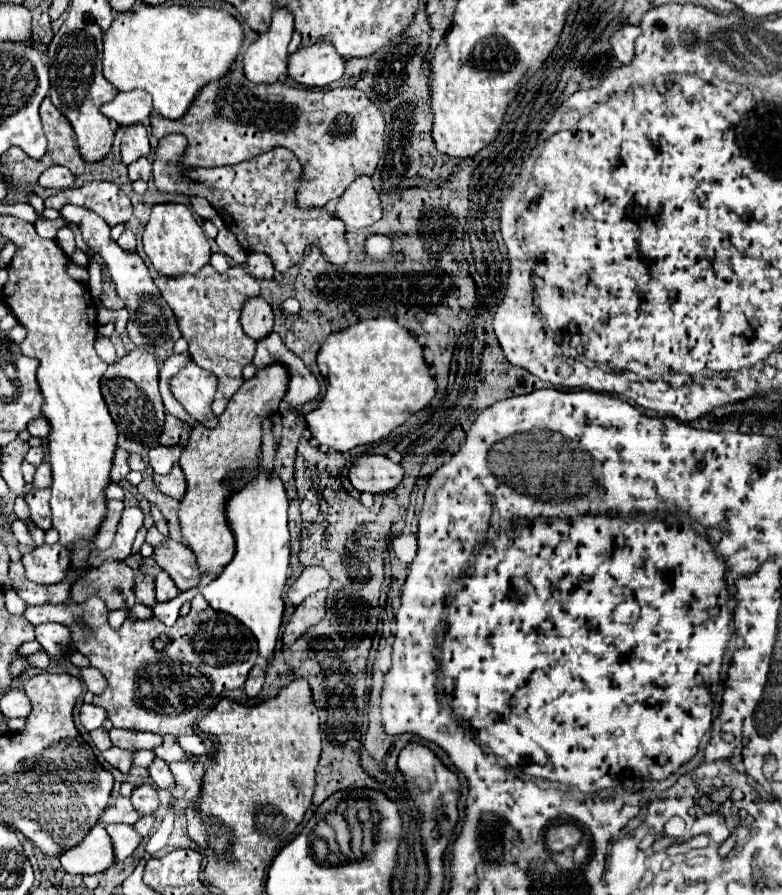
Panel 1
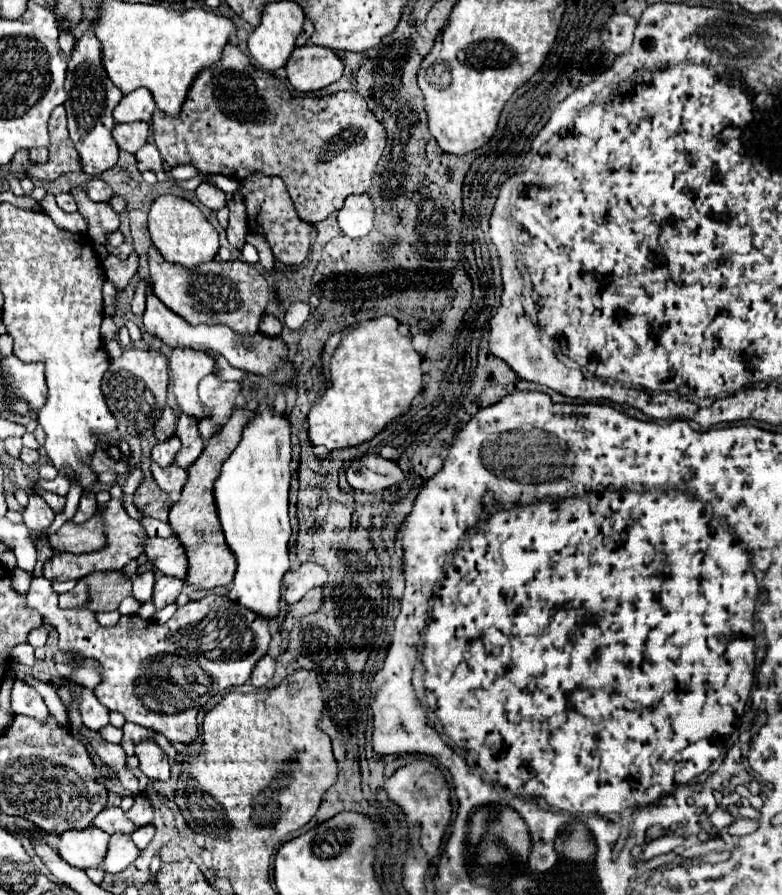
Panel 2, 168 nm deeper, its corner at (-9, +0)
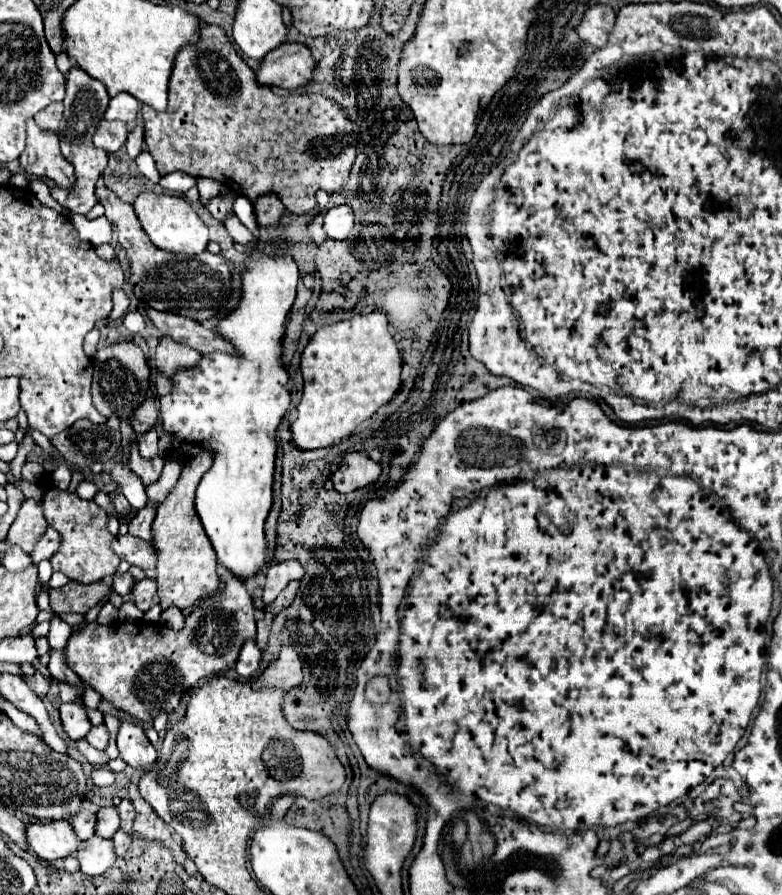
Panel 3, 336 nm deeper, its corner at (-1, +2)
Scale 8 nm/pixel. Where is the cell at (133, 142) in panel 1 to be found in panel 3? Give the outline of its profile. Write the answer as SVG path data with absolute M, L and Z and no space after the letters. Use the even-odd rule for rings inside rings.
M103 120L93 136L93 144L97 148L103 148L105 152L117 152L125 146L129 136L129 126L125 122L109 122Z

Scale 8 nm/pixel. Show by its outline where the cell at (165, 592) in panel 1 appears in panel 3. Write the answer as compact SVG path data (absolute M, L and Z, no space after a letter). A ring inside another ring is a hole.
M143 578L139 580L131 590L131 600L137 604L139 610L149 610L157 600L157 580L155 578Z

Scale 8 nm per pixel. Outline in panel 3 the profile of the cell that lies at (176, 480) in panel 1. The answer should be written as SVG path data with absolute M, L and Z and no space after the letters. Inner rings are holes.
M133 444L129 450L129 466L141 478L141 482L147 486L147 484L153 484L159 480L161 470L163 470L163 458L157 456L153 460L145 460L145 458L141 458L141 454L137 450L137 444Z

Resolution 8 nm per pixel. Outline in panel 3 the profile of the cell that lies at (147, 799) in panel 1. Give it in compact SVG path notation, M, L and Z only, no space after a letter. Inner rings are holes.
M109 806L109 808L99 808L97 810L97 834L103 836L103 838L113 838L113 834L119 830L119 824L121 824L121 818L119 818L119 812L117 808Z

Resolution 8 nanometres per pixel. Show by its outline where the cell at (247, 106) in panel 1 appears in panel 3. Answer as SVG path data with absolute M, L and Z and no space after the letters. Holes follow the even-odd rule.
M209 24L201 30L201 42L183 48L175 60L167 110L157 112L151 106L143 106L141 114L147 150L155 158L161 174L181 170L195 178L207 176L223 186L231 186L231 190L247 196L251 202L259 194L275 190L285 208L297 216L309 214L317 206L317 190L325 190L327 194L343 192L357 156L359 130L343 106L323 94L273 94L269 86L261 86L255 80L255 72L235 52L225 30Z

